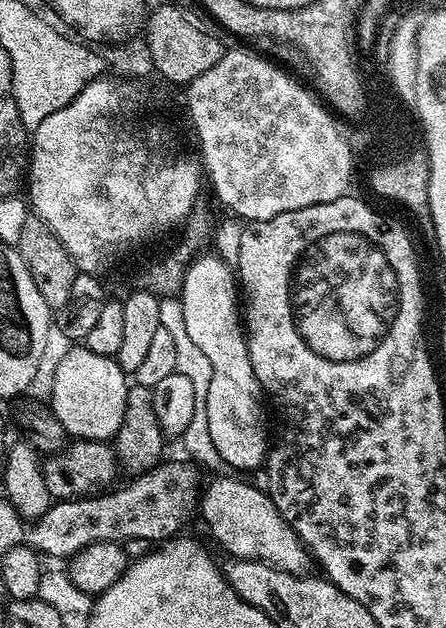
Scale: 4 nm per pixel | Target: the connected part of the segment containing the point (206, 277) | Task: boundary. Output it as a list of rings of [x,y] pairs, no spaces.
[[[200,253],[187,267],[187,275],[181,291],[188,335],[212,364],[212,380],[205,393],[205,399],[207,399],[205,423],[217,452],[228,467],[232,466],[235,470],[255,470],[259,466],[260,469],[266,463],[269,453],[267,418],[263,415],[265,391],[253,372],[253,360],[249,360],[247,335],[244,323],[241,321],[241,290],[237,285],[236,271],[232,267],[230,270],[217,255],[207,253]]]

